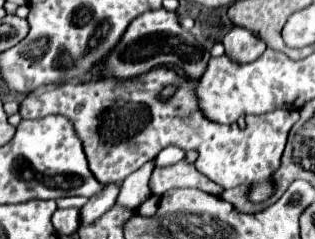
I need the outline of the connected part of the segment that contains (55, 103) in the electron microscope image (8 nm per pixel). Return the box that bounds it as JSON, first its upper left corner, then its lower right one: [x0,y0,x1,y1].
[19,67,299,203]

